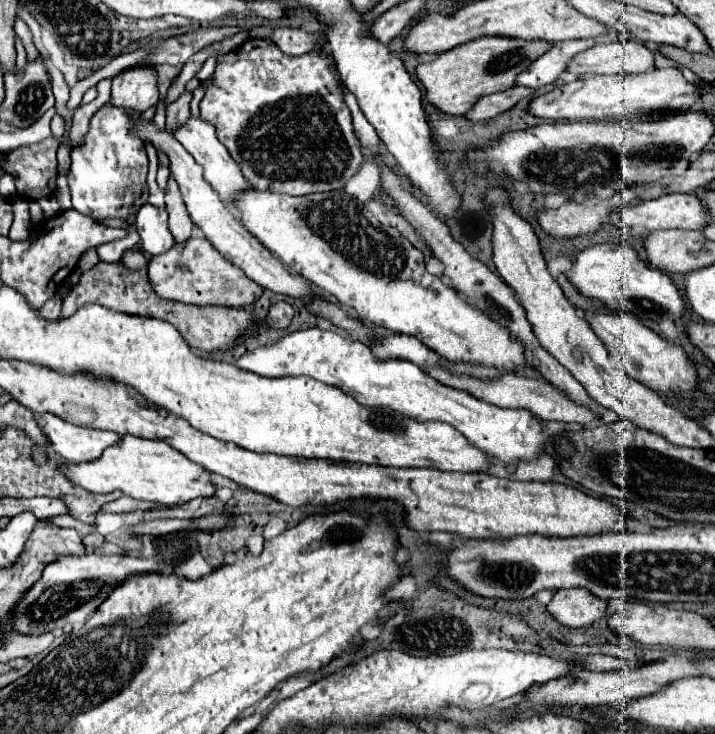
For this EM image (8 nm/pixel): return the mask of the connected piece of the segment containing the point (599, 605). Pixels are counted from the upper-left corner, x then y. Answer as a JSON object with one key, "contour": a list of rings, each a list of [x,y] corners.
{"contour":[[[557,589],[547,605],[553,619],[565,627],[587,627],[605,615],[607,601],[587,589]]]}

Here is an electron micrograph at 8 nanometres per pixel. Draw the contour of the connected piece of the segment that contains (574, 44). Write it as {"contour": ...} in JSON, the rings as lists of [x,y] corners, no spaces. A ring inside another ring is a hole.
{"contour":[[[593,39],[553,43],[547,53],[543,53],[523,73],[517,75],[515,85],[537,89],[537,87],[543,87],[543,85],[557,81],[557,77],[561,75],[561,69],[565,69],[565,61],[569,61],[569,57],[573,57],[573,55],[577,55],[593,45],[595,45]]]}

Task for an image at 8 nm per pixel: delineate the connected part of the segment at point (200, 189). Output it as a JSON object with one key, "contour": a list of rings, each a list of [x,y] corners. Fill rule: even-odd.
{"contour":[[[133,117],[133,123],[135,123],[135,133],[137,133],[141,139],[149,139],[157,149],[161,149],[161,151],[169,157],[171,173],[175,175],[175,181],[179,183],[179,189],[181,189],[183,201],[185,201],[185,205],[187,205],[189,217],[193,219],[193,223],[205,233],[205,237],[211,241],[211,245],[213,245],[227,261],[231,261],[233,265],[241,267],[249,279],[253,279],[255,283],[259,283],[259,285],[265,287],[265,289],[271,289],[271,291],[283,293],[283,295],[291,295],[291,297],[295,297],[295,299],[303,299],[305,303],[309,303],[309,301],[315,297],[315,291],[307,285],[307,281],[305,281],[303,277],[291,275],[291,273],[283,267],[283,263],[281,263],[271,251],[267,251],[267,249],[241,225],[241,221],[237,219],[237,215],[217,197],[217,193],[213,193],[211,185],[203,179],[201,167],[193,161],[193,157],[189,157],[189,153],[185,153],[185,149],[179,145],[179,141],[177,141],[173,135],[169,135],[167,131],[157,131],[153,123],[143,123],[141,117]]]}

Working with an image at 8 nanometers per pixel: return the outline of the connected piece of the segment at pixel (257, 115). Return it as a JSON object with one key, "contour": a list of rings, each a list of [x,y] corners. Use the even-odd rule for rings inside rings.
{"contour":[[[247,39],[235,51],[217,57],[211,83],[199,103],[199,117],[215,127],[217,139],[239,163],[243,177],[257,191],[277,191],[291,197],[341,189],[365,163],[353,133],[351,113],[343,99],[343,83],[331,67],[331,51],[321,49],[301,57],[285,55],[267,39]]]}

